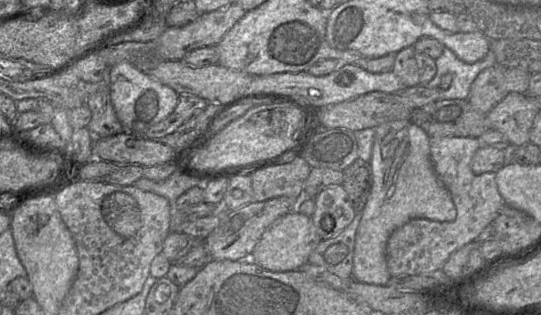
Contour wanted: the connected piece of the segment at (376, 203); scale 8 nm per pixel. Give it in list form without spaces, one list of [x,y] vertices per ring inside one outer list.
[[[409,120],[390,121],[375,128],[370,165],[372,187],[356,232],[352,278],[366,284],[387,285],[391,282],[392,276],[387,267],[386,247],[392,232],[412,219],[453,221],[457,211],[450,192],[434,171],[430,153],[430,137],[422,128]]]

